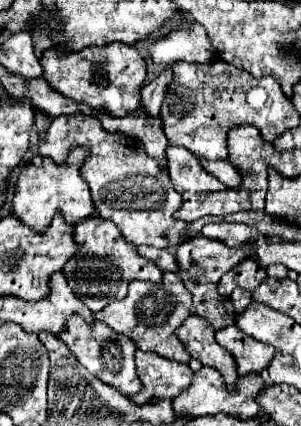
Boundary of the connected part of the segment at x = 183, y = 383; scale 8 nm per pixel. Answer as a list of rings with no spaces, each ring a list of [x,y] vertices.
[[[135,352],[137,374],[143,382],[143,390],[131,400],[135,404],[145,404],[149,400],[171,400],[189,388],[193,380],[193,370],[187,364],[167,360],[155,352]]]

